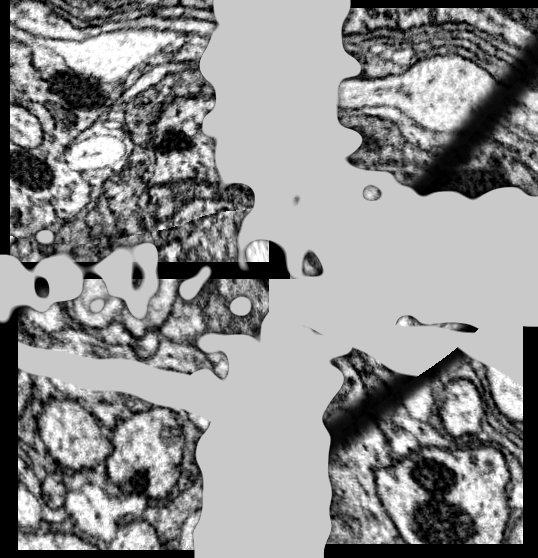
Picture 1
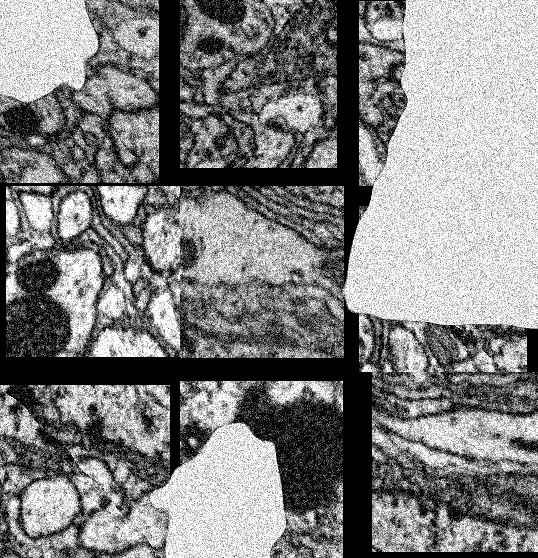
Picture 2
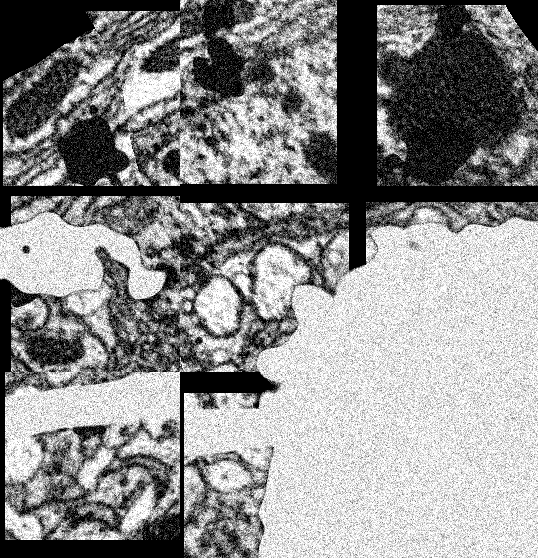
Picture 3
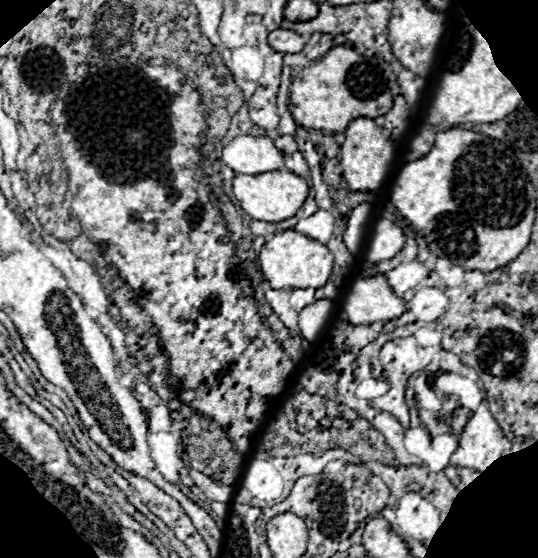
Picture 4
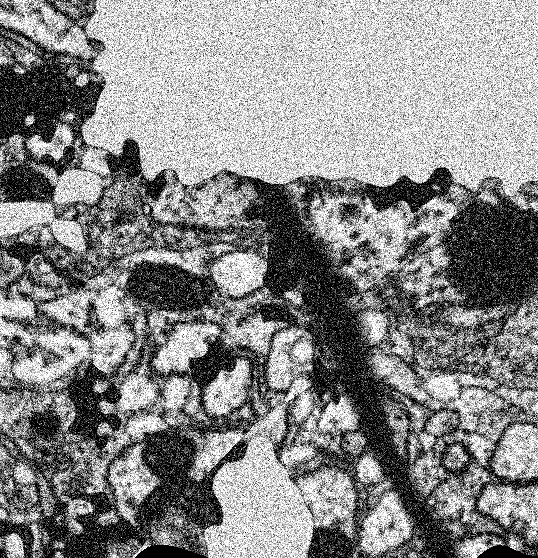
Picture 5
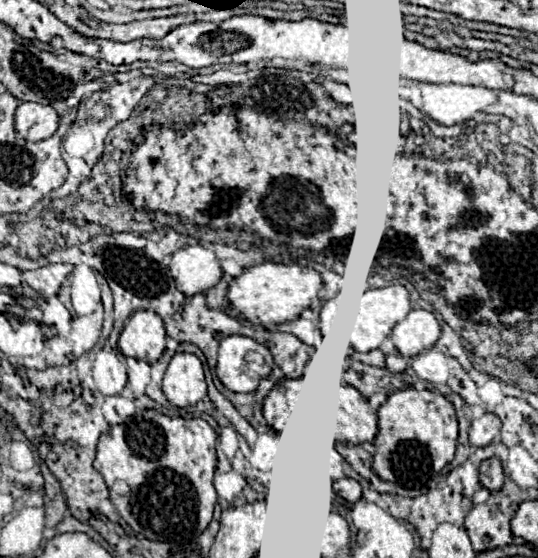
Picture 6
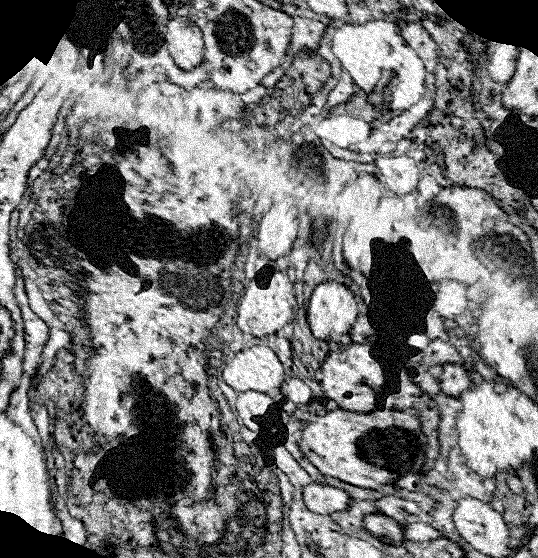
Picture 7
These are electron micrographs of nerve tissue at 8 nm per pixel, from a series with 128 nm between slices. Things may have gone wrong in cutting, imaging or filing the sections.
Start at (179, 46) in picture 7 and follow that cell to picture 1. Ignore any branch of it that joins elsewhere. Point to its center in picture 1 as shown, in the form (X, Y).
(21, 126)

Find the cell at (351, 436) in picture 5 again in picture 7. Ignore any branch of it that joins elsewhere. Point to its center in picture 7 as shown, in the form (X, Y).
(454, 381)

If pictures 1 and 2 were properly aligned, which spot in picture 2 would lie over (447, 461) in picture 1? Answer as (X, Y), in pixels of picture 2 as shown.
(54, 269)

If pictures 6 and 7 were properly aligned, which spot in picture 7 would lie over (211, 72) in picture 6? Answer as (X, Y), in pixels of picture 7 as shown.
(50, 170)

